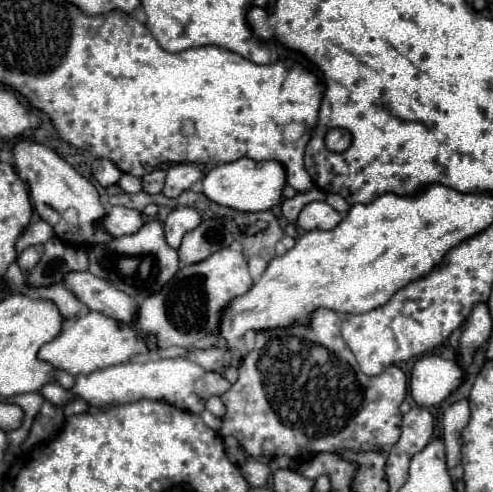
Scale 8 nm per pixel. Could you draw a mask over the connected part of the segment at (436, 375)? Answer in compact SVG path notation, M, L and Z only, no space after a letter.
M435 354L421 356L411 370L411 396L419 406L437 406L455 392L467 374L457 360L445 360Z

